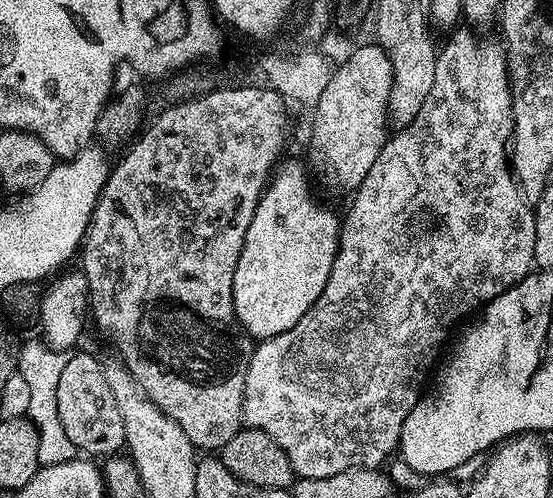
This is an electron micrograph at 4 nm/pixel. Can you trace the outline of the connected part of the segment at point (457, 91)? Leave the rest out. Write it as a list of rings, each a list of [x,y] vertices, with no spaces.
[[[455,32],[451,33],[453,36],[449,38],[448,45],[445,48],[443,45],[437,51],[434,86],[430,86],[430,94],[426,94],[426,102],[422,102],[418,118],[389,135],[378,158],[374,158],[374,166],[370,166],[370,174],[366,174],[366,178],[351,197],[353,200],[348,213],[343,213],[340,245],[336,251],[334,266],[330,270],[330,278],[326,282],[326,290],[322,290],[318,302],[314,302],[314,306],[310,306],[310,310],[306,310],[302,318],[298,318],[294,327],[274,338],[259,341],[250,358],[242,398],[243,423],[249,428],[270,434],[270,438],[274,438],[274,442],[278,442],[278,446],[286,450],[286,458],[290,458],[292,471],[301,480],[330,478],[351,468],[375,468],[383,465],[397,451],[402,422],[406,422],[406,414],[410,414],[410,410],[414,410],[414,406],[420,401],[421,389],[425,387],[424,379],[427,378],[428,371],[448,336],[448,327],[458,323],[472,311],[475,313],[483,309],[484,305],[501,296],[507,288],[515,288],[519,280],[533,271],[536,258],[536,213],[533,205],[529,204],[520,192],[520,185],[516,183],[510,167],[512,92],[508,89],[508,67],[504,61],[504,49],[499,43],[479,44],[468,32]]]

